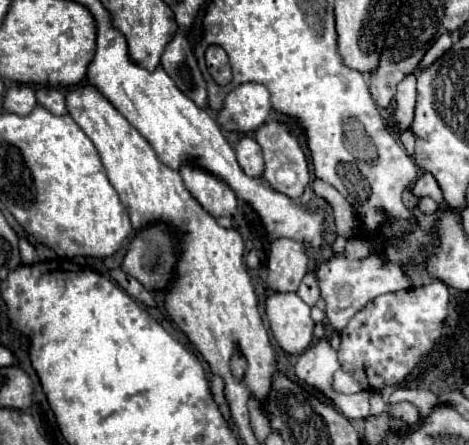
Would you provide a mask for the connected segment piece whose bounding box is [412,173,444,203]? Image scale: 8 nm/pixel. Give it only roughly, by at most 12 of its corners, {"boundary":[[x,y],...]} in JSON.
{"boundary":[[430,173],[416,181],[414,195],[428,195],[444,203],[436,179]]}

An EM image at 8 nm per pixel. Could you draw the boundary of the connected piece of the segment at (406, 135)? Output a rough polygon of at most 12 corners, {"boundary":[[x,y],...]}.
{"boundary":[[398,129],[400,143],[414,157],[414,135],[410,129]]}

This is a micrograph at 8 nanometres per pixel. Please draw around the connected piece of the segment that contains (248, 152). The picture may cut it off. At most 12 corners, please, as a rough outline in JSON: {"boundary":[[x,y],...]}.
{"boundary":[[244,137],[236,159],[250,177],[262,177],[264,157],[256,139]]}

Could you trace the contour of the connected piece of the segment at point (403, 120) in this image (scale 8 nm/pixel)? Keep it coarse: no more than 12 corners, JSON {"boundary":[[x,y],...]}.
{"boundary":[[416,75],[404,77],[396,91],[394,115],[410,127],[416,105]]}

